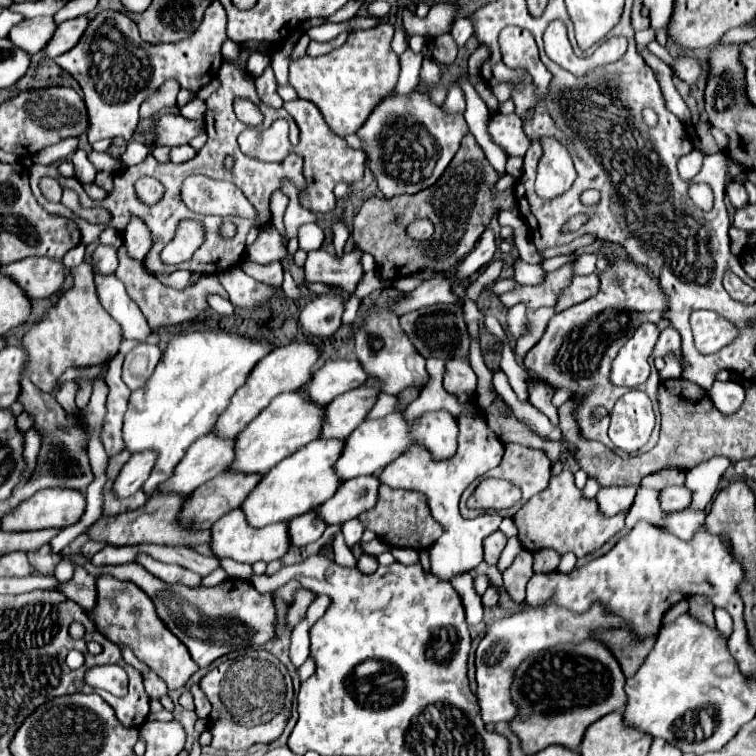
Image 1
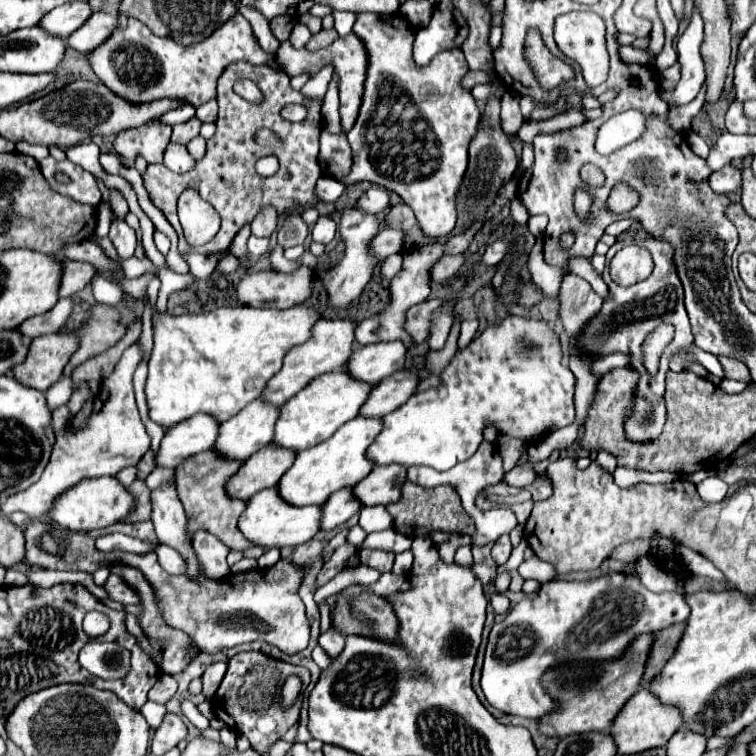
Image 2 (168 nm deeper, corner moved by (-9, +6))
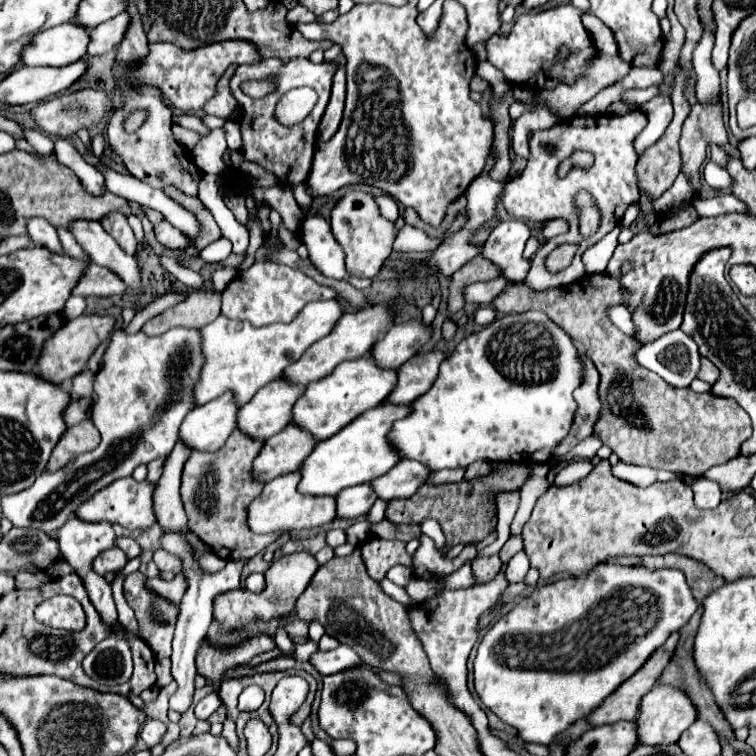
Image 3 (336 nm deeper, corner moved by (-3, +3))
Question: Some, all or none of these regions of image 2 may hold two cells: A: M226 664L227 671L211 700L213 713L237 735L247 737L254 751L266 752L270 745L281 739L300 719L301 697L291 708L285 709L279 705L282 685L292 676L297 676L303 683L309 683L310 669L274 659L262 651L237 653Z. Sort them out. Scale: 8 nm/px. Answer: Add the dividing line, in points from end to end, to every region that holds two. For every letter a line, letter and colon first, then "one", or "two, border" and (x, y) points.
A: one

